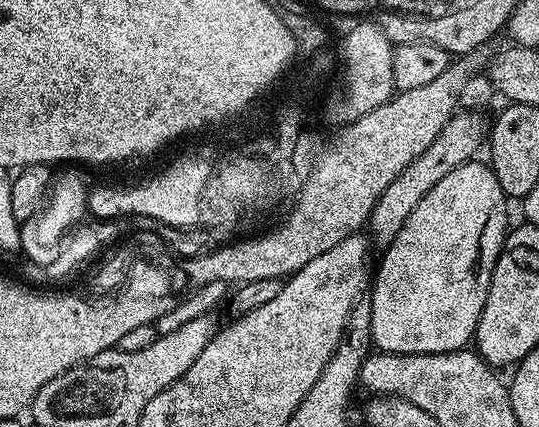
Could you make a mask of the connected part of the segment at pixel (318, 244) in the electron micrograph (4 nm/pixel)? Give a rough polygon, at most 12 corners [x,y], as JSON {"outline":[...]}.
{"outline":[[459,56],[333,136],[301,132],[276,228],[211,254],[228,285],[286,279],[369,222],[487,64]]}

